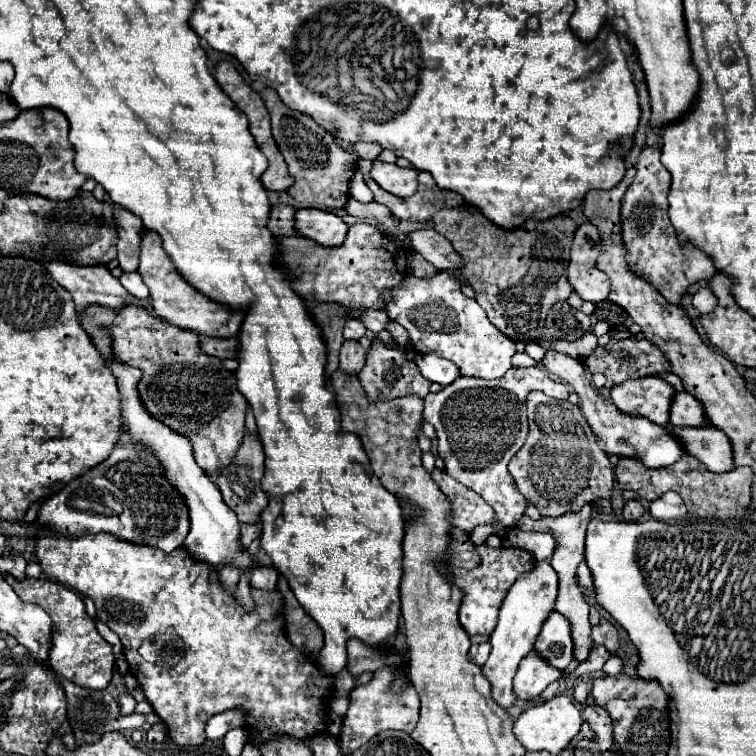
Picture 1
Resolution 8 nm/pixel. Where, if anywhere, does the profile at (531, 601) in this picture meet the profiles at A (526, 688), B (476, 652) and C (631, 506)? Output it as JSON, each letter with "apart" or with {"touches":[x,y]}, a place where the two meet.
{"A":{"touches":[515,674]},"B":{"touches":[489,653]},"C":"apart"}

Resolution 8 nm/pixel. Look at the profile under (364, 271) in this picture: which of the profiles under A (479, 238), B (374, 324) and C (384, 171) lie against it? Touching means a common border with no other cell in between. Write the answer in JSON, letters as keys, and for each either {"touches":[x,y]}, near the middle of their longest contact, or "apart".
{"A":"apart","B":{"touches":[373,308]},"C":"apart"}

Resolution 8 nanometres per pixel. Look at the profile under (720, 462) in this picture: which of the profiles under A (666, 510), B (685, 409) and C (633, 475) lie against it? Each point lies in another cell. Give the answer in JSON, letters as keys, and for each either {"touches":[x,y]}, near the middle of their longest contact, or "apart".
{"A":"apart","B":{"touches":[690,427]},"C":{"touches":[706,467]}}

